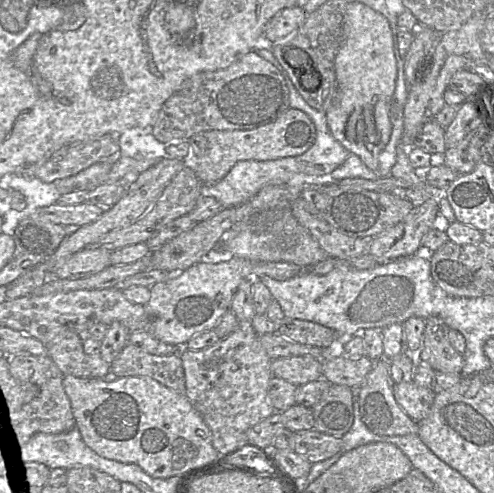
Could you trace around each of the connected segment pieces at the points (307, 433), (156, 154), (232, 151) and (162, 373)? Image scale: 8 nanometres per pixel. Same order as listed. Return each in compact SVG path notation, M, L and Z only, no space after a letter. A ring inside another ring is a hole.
M315 429L294 432L294 451L311 464L326 460L341 450L341 438Z
M152 125L133 127L119 134L119 152L121 156L137 160L166 157L165 144L158 141L152 133Z
M288 108L275 120L252 129L210 130L205 133L208 147L201 156L182 159L191 167L204 185L222 180L231 168L242 160L267 161L298 156L307 151L315 140L315 126L301 110Z
M127 343L111 363L111 371L118 377L149 376L161 384L185 393L185 374L179 352L154 355Z

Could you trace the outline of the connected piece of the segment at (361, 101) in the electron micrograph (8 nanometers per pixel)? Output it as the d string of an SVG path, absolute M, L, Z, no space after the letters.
M349 2L343 17L342 44L334 61L336 91L325 111L333 137L378 174L378 157L389 142L389 108L397 79L393 35L388 20L370 7Z

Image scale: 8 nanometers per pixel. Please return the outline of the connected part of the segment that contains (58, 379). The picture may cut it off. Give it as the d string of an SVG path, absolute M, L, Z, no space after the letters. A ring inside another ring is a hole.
M18 355L11 358L12 375L23 382L31 382L39 387L39 394L19 414L8 414L8 431L6 438L20 451L28 449L34 438L41 433L59 434L76 427L76 421L68 395L63 388L64 374L48 356Z

